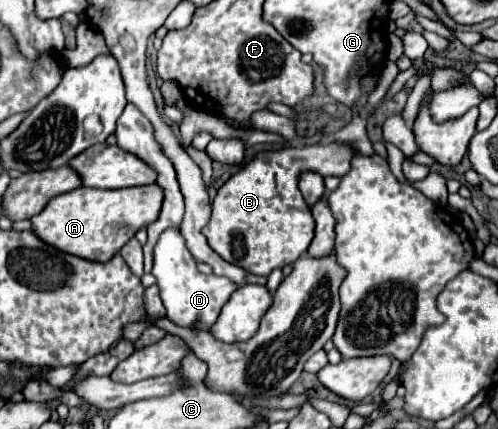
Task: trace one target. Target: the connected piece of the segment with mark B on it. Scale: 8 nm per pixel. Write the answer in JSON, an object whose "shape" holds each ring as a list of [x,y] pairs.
{"shape":[[[316,143],[309,146],[287,146],[281,150],[267,150],[259,152],[251,162],[247,162],[237,174],[233,174],[219,190],[213,200],[211,220],[203,228],[203,234],[209,242],[209,246],[227,262],[233,262],[241,268],[245,268],[251,274],[269,276],[275,268],[283,268],[287,264],[293,264],[299,256],[303,256],[313,240],[313,228],[315,220],[311,216],[311,210],[307,208],[297,182],[303,172],[318,171],[320,175],[342,177],[351,168],[353,150],[337,144]]]}

